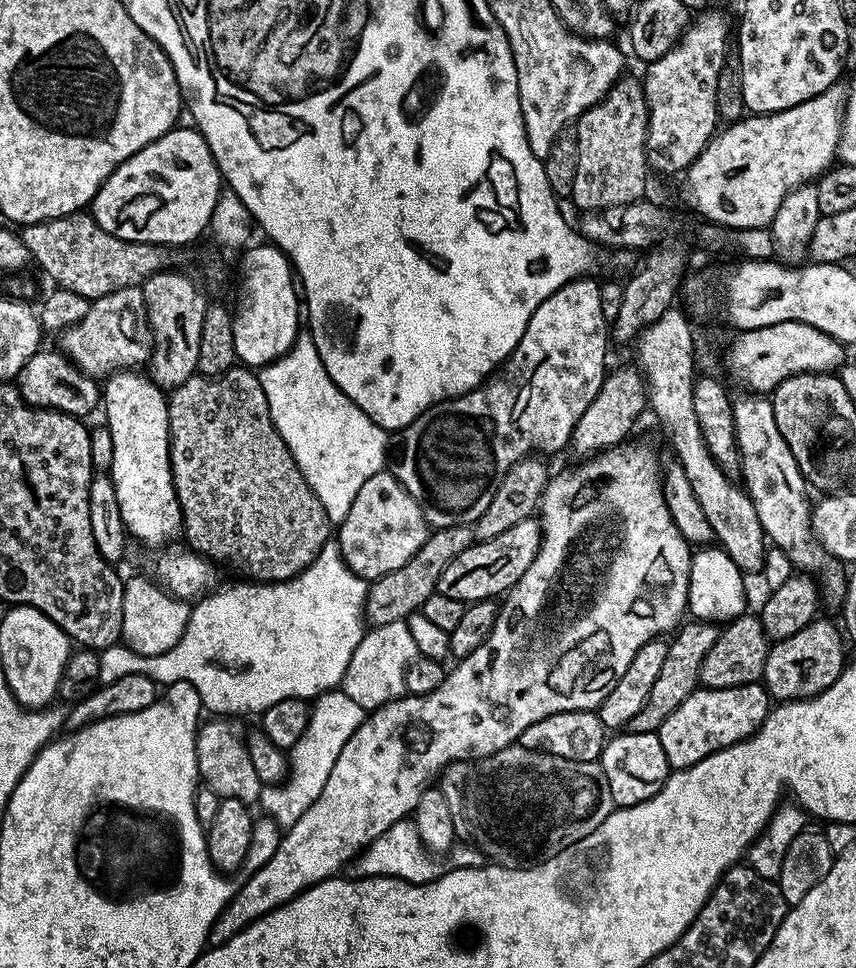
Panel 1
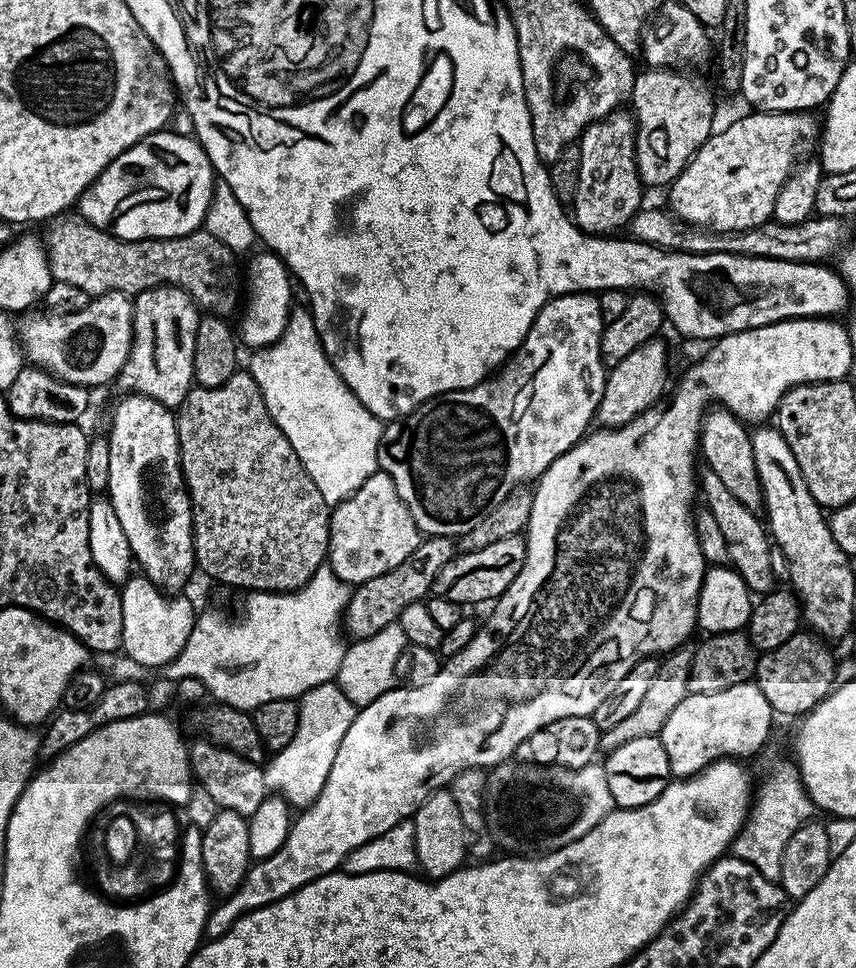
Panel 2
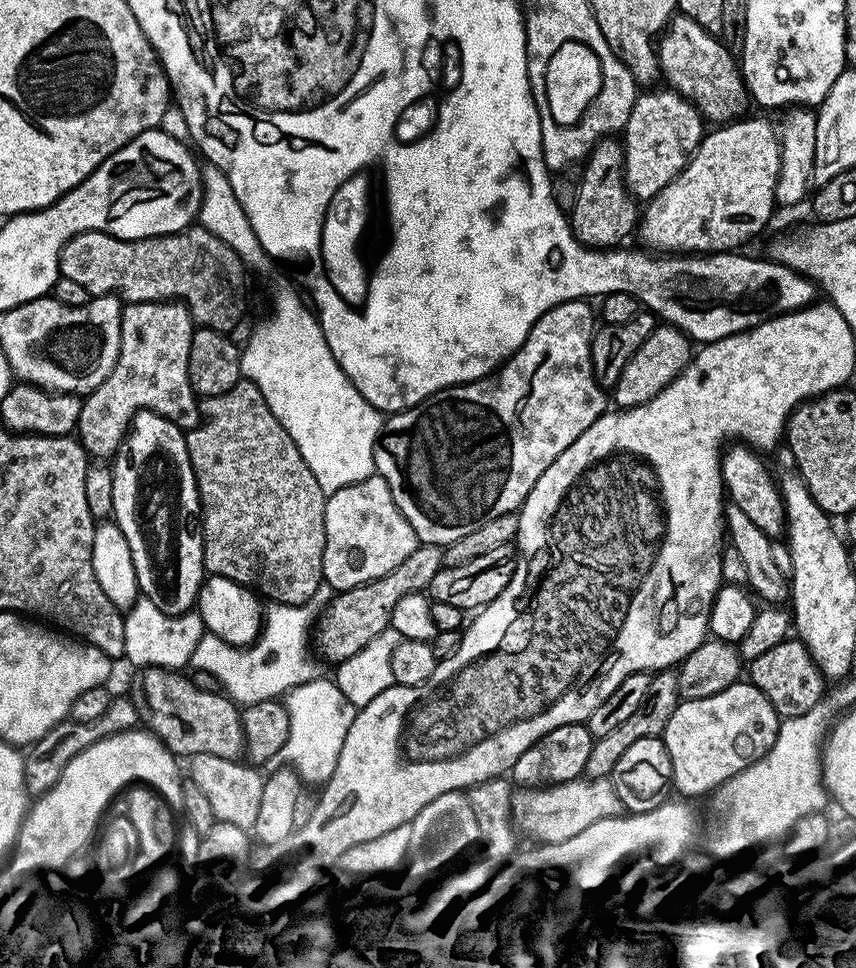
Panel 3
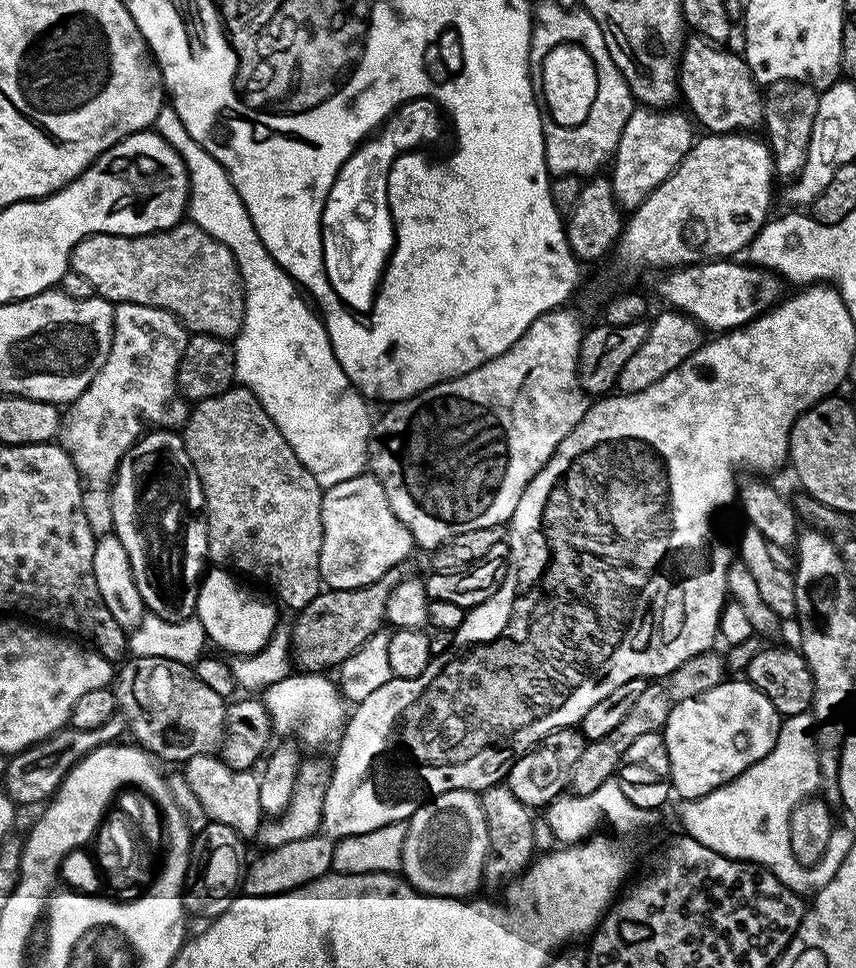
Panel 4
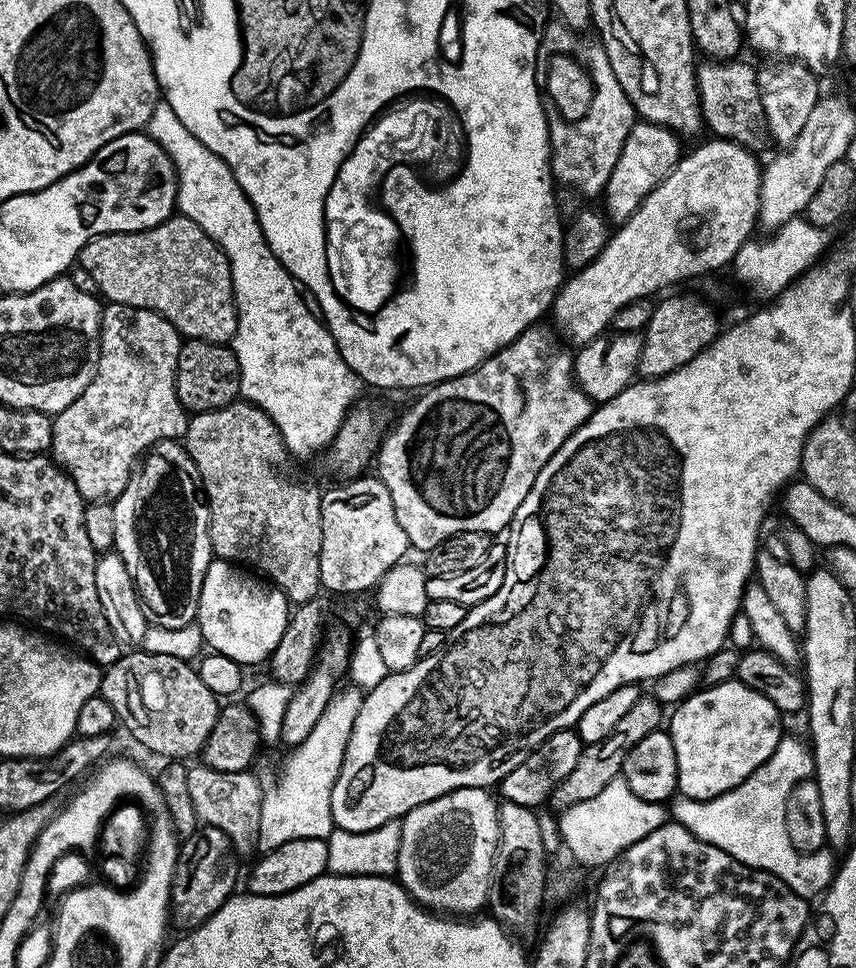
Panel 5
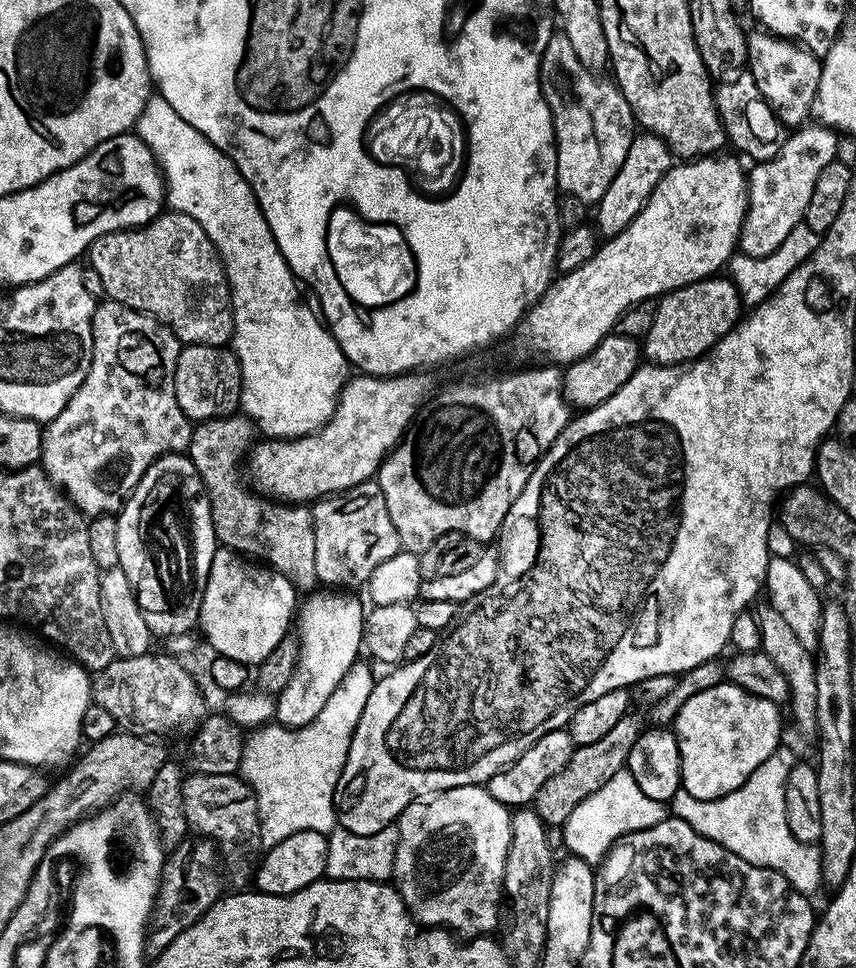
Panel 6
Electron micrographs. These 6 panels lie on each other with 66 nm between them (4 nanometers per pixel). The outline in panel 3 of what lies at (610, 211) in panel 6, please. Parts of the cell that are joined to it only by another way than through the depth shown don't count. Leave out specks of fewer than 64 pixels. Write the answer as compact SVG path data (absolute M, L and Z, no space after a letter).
M652 91L637 95L622 133L624 184L640 202L653 200L687 166L706 135L706 121L691 101L677 91Z

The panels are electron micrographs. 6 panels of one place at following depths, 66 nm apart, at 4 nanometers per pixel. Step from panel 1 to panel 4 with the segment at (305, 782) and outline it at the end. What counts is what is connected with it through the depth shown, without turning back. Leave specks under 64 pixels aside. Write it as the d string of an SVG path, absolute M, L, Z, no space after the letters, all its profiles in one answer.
M300 672L274 682L274 686L264 689L262 699L270 714L273 725L280 728L300 727L300 736L316 748L327 740L335 741L343 733L344 725L350 715L349 705L335 679L314 672Z

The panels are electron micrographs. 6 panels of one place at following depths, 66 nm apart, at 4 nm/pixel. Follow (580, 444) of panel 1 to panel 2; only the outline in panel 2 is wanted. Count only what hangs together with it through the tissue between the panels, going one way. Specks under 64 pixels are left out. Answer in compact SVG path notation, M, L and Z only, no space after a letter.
M663 339L648 340L627 358L622 358L618 366L609 369L604 381L602 402L596 411L596 420L601 427L621 428L626 422L633 421L634 418L645 412L647 408L653 407L660 395L665 395L664 387L668 384L668 348L663 344Z

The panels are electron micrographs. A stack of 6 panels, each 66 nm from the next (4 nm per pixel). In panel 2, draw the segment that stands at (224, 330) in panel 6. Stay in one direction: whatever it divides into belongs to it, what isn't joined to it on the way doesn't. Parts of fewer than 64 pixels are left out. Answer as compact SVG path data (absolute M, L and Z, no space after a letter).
M83 218L75 219L53 223L46 235L53 280L78 286L78 290L86 290L89 298L107 292L135 294L171 284L190 294L197 308L205 313L228 318L237 311L242 300L242 272L236 269L238 256L218 242L214 234L197 230L169 240L123 240Z

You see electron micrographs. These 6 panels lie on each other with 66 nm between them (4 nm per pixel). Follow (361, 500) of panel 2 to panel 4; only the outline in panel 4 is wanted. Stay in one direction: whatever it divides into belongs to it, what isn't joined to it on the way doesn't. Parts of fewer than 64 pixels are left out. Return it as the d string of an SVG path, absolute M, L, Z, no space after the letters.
M361 474L346 482L338 482L338 486L323 489L322 498L322 554L320 555L320 578L328 588L350 590L365 588L372 584L382 574L392 568L401 567L411 552L414 552L414 541L410 530L402 526L398 514L390 510L390 502L386 498L386 490L382 490L376 477L371 474Z

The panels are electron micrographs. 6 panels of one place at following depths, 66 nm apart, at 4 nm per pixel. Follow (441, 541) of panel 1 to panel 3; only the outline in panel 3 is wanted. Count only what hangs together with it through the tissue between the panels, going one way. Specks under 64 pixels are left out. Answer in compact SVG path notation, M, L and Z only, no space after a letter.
M420 544L414 554L402 561L402 566L394 566L390 574L382 574L382 578L351 588L348 592L336 592L333 600L325 606L324 612L322 608L314 624L314 648L319 659L329 660L332 666L337 666L358 654L378 634L389 628L398 598L411 592L424 592L442 567L444 548L439 544Z

